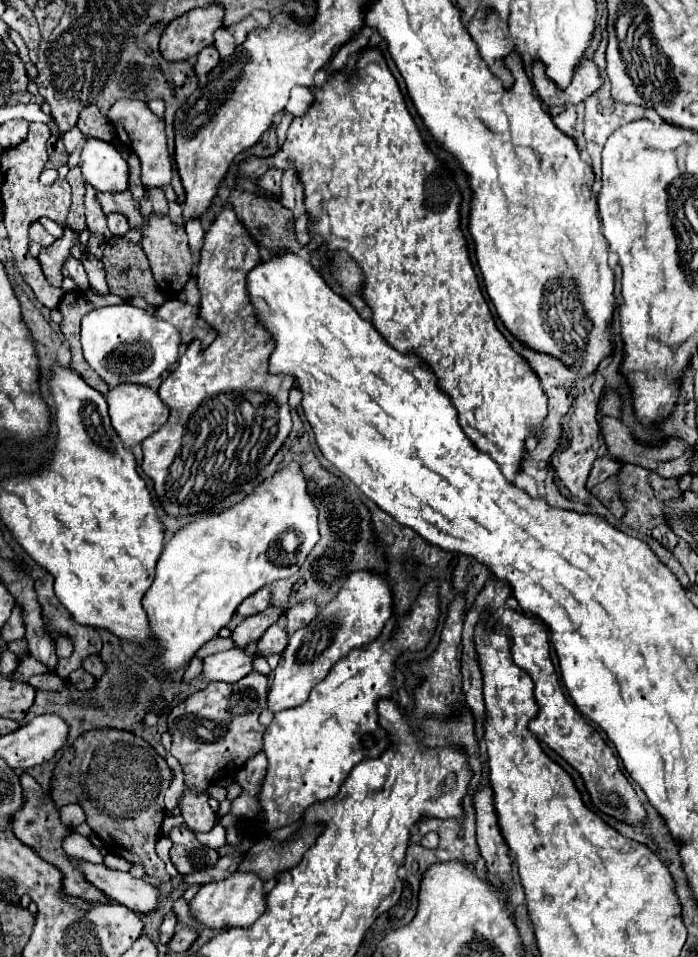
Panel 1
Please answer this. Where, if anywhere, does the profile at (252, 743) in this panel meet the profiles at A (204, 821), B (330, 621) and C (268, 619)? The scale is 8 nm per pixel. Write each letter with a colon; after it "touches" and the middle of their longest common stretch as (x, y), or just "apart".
A: touches (196, 790)
B: touches (267, 692)
C: apart

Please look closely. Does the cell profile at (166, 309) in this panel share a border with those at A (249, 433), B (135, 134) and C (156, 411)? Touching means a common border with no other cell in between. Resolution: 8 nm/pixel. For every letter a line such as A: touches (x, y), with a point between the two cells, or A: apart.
A: touches (208, 326)
B: apart
C: apart

